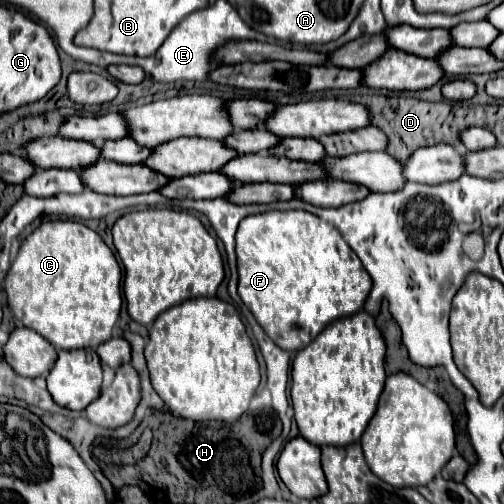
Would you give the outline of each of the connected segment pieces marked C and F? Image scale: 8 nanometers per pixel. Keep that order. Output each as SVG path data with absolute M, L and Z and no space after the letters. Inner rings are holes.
M71 220L45 222L31 236L25 238L15 262L11 264L5 276L5 292L7 292L7 304L15 314L15 318L21 320L27 328L47 338L57 350L73 350L73 348L95 350L99 344L111 338L123 306L121 268L113 252L97 232L93 232L81 222L71 222Z
M303 210L247 216L237 230L239 296L265 334L283 350L303 350L323 328L363 310L371 276L327 220Z

